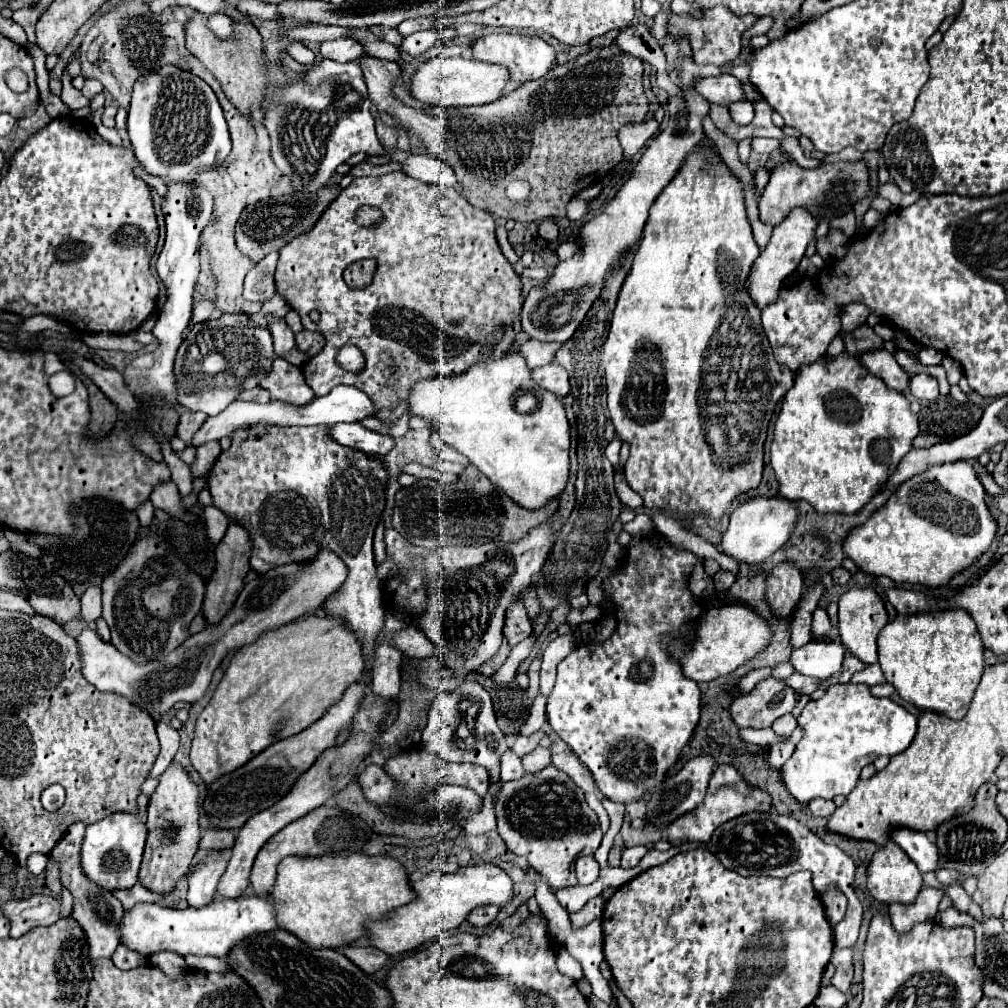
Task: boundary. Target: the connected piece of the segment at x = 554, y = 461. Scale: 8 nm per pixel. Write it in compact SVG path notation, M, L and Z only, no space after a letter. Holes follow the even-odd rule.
M517 351L507 353L499 361L489 363L477 363L469 373L463 373L461 377L437 377L429 381L419 381L411 389L409 397L409 413L427 417L433 427L439 431L441 439L465 455L493 485L499 485L513 503L517 503L523 509L535 511L549 501L557 499L569 481L569 423L565 417L565 409L561 399L557 399L553 393L543 391L537 387L531 379L531 369L527 369L525 361L517 357ZM519 391L533 391L535 397L539 397L539 407L533 413L517 413L515 401Z

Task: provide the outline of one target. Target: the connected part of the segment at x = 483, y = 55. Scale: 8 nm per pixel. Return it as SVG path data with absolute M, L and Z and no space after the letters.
M489 33L483 37L477 37L473 43L473 57L477 61L487 63L501 63L513 73L513 83L521 85L525 81L533 81L541 75L545 75L551 65L555 63L555 49L541 39L539 35L521 35L521 33Z

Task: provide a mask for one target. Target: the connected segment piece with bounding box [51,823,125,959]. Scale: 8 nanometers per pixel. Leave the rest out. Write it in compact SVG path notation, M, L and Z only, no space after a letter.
M73 823L67 833L61 837L61 841L53 847L51 855L55 859L61 861L61 883L71 891L73 899L75 899L75 907L73 907L73 919L81 923L81 927L85 929L87 941L89 941L89 953L91 959L107 959L115 953L119 939L121 939L121 921L123 921L123 905L113 897L111 891L105 889L97 889L97 885L93 885L79 867L79 849L81 849L81 837L85 835L87 825L85 823Z

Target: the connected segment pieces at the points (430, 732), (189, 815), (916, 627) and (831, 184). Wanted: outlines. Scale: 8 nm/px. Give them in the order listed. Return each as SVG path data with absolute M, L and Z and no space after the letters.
M465 683L457 687L453 693L441 693L429 709L429 721L421 735L421 745L429 753L437 753L441 759L449 763L475 763L487 769L489 773L489 797L497 803L501 793L501 753L505 753L507 741L503 731L497 727L495 711L489 693L477 683Z
M171 761L165 773L159 777L159 785L153 791L147 807L147 843L139 881L153 891L167 893L189 871L193 855L199 845L199 789L181 763Z
M949 609L941 613L917 613L909 617L897 615L879 633L877 643L879 643L879 665L883 669L883 675L887 683L895 687L895 691L905 703L911 703L925 711L941 713L953 721L959 721L965 717L985 667L981 635L977 633L977 627L973 625L973 619L969 617L969 613L965 613L963 609Z
M789 161L781 167L777 167L771 173L771 179L759 199L759 219L767 225L777 225L781 223L781 219L793 209L793 207L805 207L809 209L817 219L833 219L835 215L845 215L859 199L863 199L869 193L867 187L867 167L863 161L857 163L845 163L845 161L837 161L837 163L829 163L829 165L821 165L817 169L801 169L795 161Z

